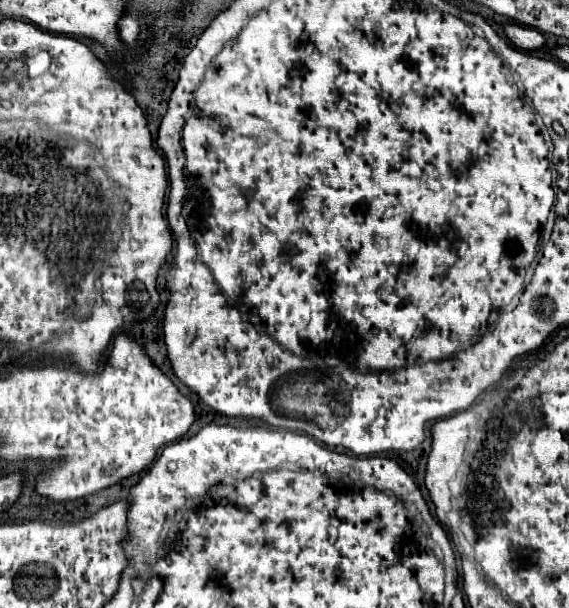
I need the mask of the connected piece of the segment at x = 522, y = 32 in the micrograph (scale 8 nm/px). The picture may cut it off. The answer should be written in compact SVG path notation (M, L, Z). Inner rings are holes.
M508 25L506 27L506 35L522 51L538 51L538 49L542 49L546 45L546 37L540 31L536 31L536 29Z

